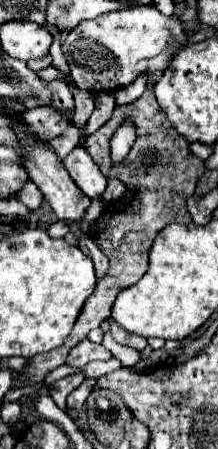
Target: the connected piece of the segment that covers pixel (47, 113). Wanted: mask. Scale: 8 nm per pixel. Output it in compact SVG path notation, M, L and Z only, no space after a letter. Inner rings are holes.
M61 81L47 82L55 90L55 98L51 107L37 107L23 113L23 119L33 127L33 131L41 139L55 139L61 135L73 121L75 103L73 95Z

